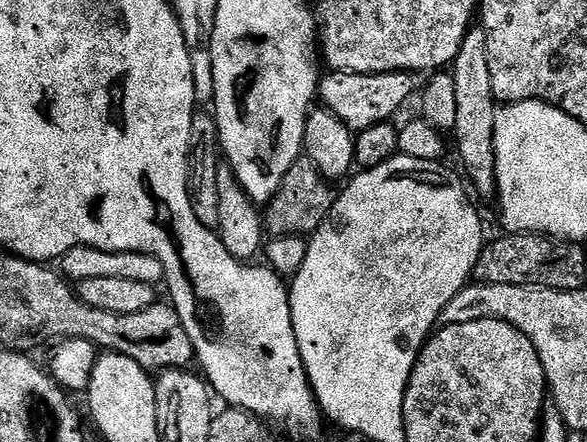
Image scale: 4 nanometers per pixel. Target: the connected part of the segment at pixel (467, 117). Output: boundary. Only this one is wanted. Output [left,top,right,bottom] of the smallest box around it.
[452,25,496,195]

